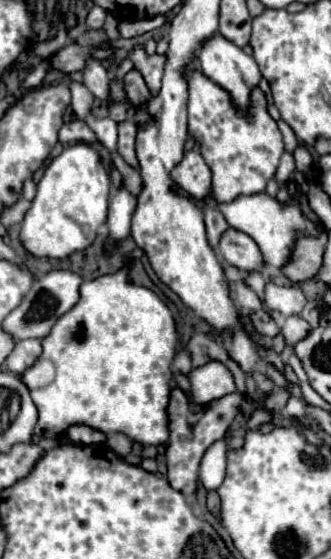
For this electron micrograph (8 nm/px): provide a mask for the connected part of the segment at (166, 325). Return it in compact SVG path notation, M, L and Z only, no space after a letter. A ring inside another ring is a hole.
M136 248L117 274L83 282L79 302L55 322L51 334L43 340L41 358L47 358L55 364L55 380L43 388L31 390L31 398L39 412L35 424L35 434L39 438L55 438L67 432L67 428L73 424L87 424L105 434L123 432L133 442L141 442L145 446L167 444L165 410L171 392L169 378L171 360L177 346L177 332L173 316L169 308L159 300L159 296L143 286L133 286L128 282L127 275L133 261L143 254L140 248Z

